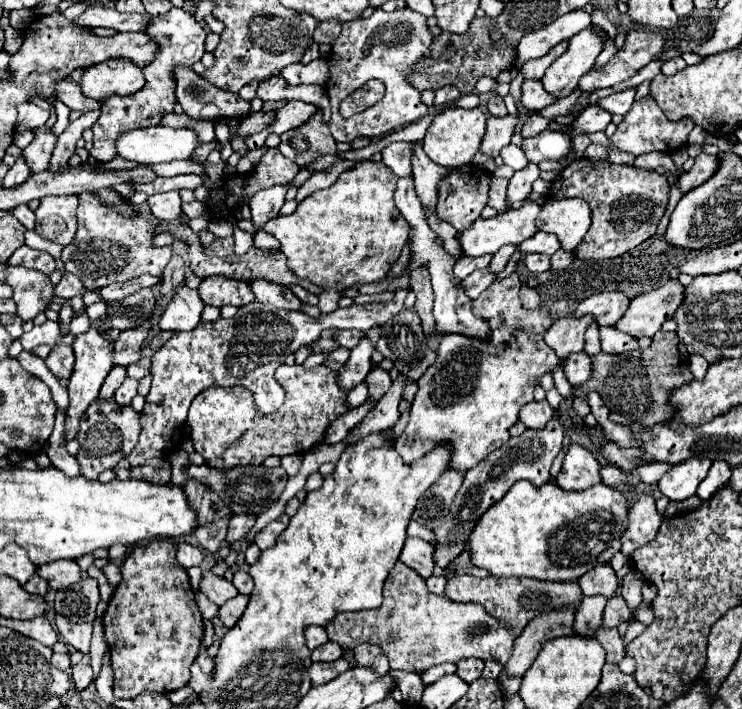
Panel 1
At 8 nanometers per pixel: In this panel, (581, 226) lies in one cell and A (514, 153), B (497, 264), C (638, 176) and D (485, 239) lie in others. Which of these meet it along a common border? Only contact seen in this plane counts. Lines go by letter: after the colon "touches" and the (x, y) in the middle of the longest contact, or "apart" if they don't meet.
A: apart
B: apart
C: touches (588, 207)
D: touches (536, 219)

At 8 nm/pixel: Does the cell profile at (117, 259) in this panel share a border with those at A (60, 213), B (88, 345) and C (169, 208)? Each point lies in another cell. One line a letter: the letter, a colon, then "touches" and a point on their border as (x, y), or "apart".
A: touches (77, 222)
B: apart
C: touches (150, 211)

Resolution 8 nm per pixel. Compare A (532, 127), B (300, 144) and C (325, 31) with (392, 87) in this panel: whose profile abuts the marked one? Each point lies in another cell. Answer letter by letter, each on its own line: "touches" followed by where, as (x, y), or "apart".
A: apart
B: touches (330, 132)
C: touches (338, 34)

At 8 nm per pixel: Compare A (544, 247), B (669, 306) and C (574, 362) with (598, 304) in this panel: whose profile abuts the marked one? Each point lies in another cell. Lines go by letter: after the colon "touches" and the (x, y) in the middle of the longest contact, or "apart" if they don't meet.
A: apart
B: touches (624, 312)
C: apart

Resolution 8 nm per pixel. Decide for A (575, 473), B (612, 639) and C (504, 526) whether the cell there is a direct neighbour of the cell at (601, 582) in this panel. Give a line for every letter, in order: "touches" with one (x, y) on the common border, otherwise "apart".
A: apart
B: apart
C: touches (591, 568)

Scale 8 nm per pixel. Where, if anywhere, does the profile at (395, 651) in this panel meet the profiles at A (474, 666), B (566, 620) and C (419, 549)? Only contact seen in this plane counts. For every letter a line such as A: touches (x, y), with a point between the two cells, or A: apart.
A: touches (470, 657)
B: touches (510, 652)
C: touches (412, 569)

